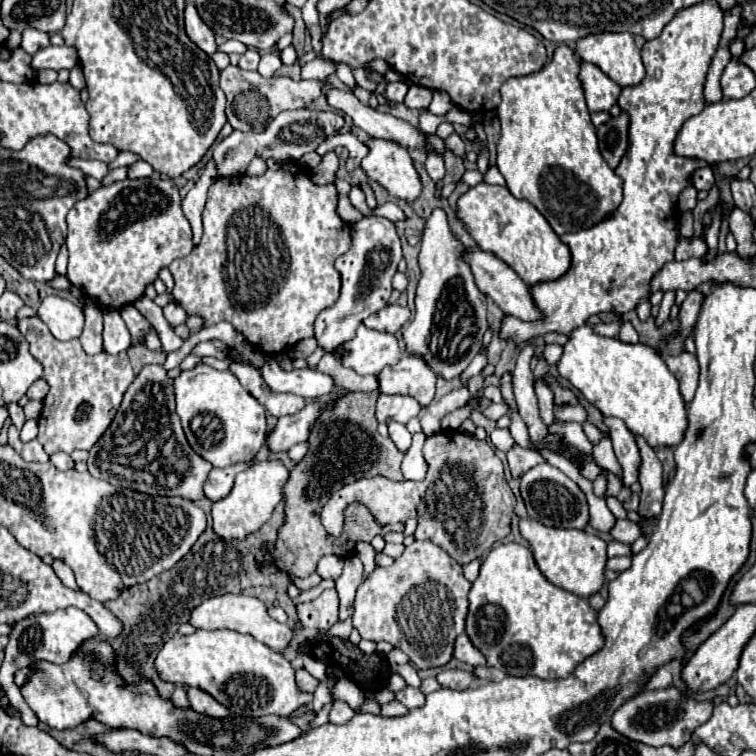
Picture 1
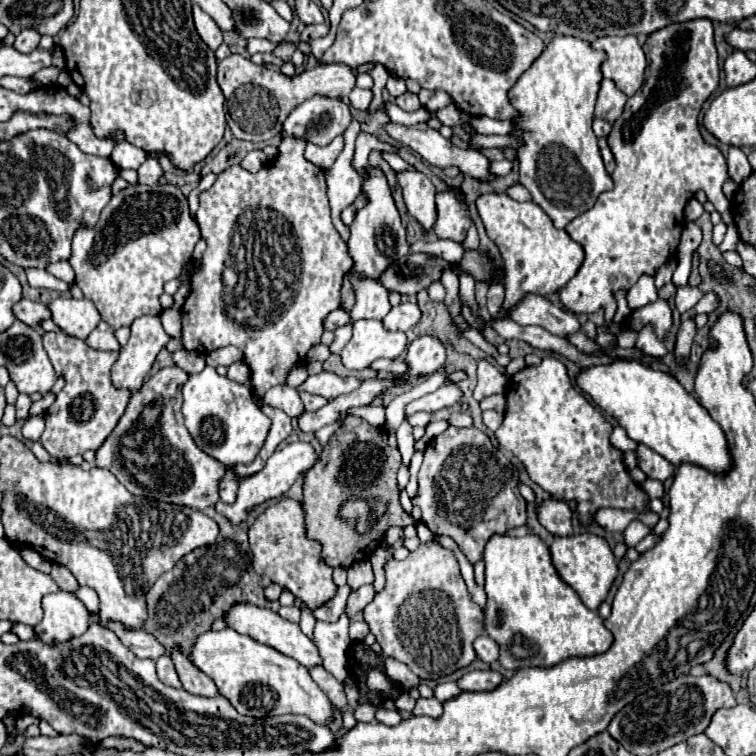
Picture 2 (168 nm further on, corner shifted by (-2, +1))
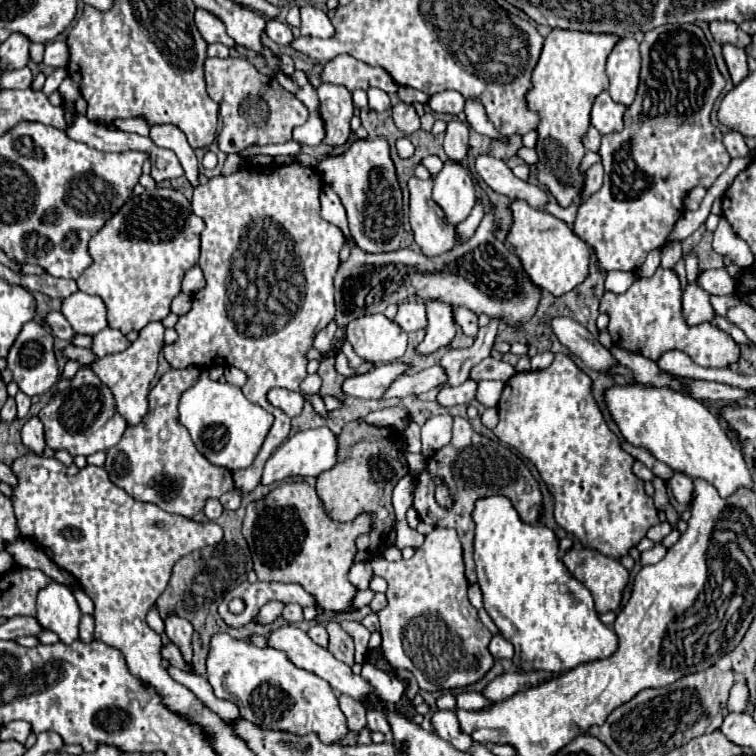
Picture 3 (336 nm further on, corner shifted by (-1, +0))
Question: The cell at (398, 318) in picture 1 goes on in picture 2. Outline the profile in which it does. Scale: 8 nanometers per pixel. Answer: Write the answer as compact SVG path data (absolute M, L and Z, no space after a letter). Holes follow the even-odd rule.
M402 302L398 306L394 306L382 320L384 328L388 330L402 330L406 332L408 328L412 328L416 322L420 320L420 310L418 304L414 302Z

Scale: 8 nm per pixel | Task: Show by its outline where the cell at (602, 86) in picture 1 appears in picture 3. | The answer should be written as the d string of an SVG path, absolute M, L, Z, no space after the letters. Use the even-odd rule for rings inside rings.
M603 91L595 103L593 103L593 109L591 109L591 125L601 133L601 135L607 135L607 133L615 133L619 129L623 129L623 113L625 113L625 107L615 103L611 99L611 95L607 91Z

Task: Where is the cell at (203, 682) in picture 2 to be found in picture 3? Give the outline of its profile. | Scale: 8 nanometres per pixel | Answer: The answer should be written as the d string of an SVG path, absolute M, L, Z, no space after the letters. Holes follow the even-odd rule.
M169 615L165 619L165 633L181 649L185 661L191 661L191 635L193 635L193 625L187 619L183 619L183 617Z

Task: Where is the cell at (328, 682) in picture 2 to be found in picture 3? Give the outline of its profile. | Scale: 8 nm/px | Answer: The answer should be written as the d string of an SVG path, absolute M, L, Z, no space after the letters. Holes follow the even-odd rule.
M339 695L339 707L341 707L341 711L343 711L345 717L347 717L349 729L351 729L355 735L359 735L359 733L365 729L365 725L367 725L363 703L359 703L359 701L355 701L355 699L347 697L347 695Z

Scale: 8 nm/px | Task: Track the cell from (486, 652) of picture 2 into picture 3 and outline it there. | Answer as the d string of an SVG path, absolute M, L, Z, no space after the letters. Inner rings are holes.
M495 635L489 643L489 651L493 653L495 659L511 659L513 657L513 649L511 649L511 643L499 635Z

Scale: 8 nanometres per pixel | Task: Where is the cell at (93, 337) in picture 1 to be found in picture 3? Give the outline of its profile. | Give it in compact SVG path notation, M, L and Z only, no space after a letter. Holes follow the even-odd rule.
M103 329L101 333L97 333L93 337L93 347L91 351L97 355L97 357L105 357L105 355L113 355L113 353L121 353L123 349L129 347L129 339L119 333L117 329Z

